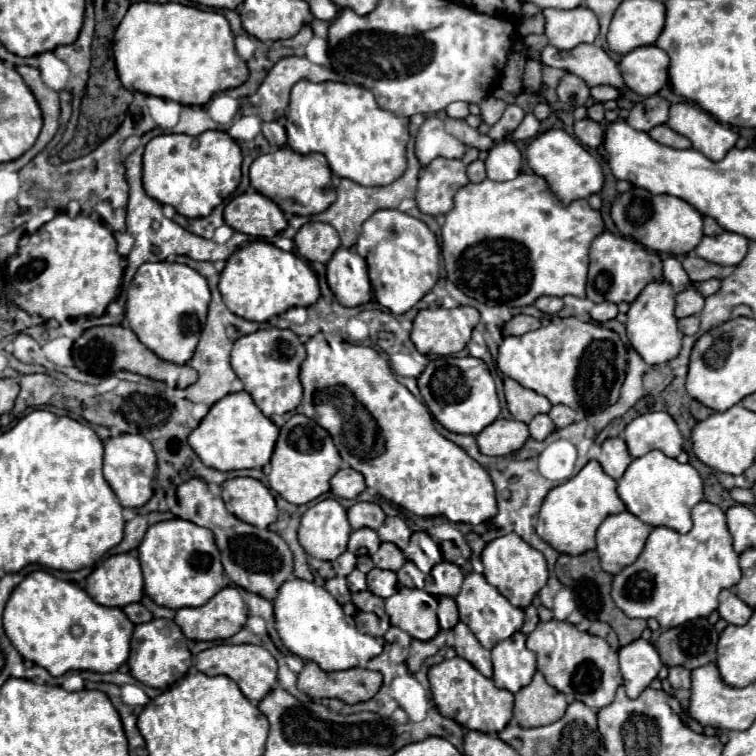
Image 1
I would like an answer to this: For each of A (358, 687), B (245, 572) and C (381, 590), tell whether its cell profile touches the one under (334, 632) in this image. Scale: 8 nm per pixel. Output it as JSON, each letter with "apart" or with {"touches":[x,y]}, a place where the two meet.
{"A":{"touches":[332,670]},"B":{"touches":[280,586]},"C":"apart"}

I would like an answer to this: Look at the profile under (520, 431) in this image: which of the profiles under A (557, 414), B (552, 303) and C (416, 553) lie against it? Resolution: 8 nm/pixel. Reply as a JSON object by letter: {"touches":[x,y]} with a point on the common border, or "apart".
{"A":"apart","B":"apart","C":"apart"}

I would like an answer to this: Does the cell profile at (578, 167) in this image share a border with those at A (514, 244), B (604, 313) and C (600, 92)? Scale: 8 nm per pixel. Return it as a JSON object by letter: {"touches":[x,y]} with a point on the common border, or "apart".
{"A":{"touches":[555,193]},"B":"apart","C":"apart"}

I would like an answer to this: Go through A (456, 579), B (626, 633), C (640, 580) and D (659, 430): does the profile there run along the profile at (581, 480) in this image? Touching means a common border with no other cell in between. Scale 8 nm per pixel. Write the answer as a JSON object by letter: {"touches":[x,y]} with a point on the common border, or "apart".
{"A":"apart","B":{"touches":[577,554]},"C":"apart","D":"apart"}

